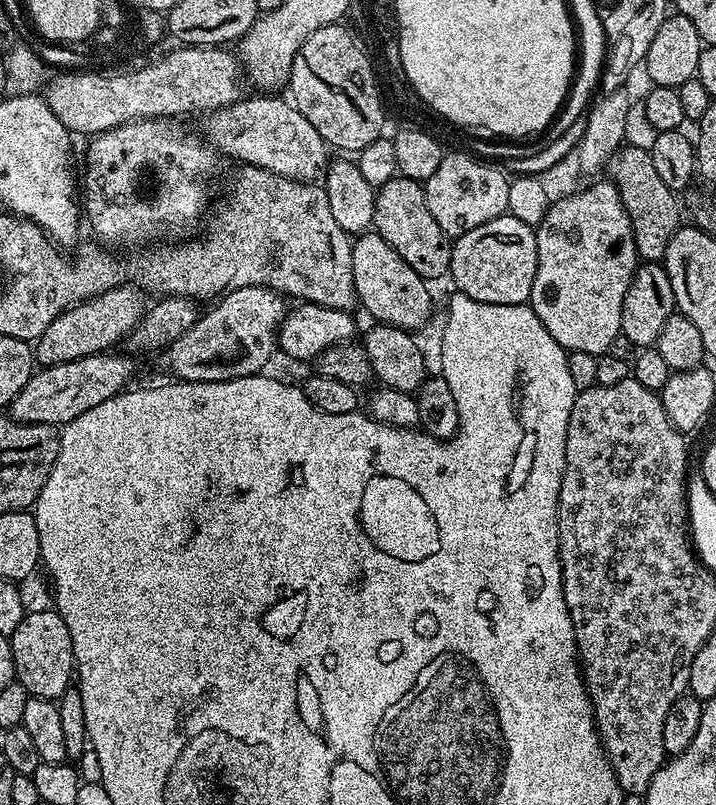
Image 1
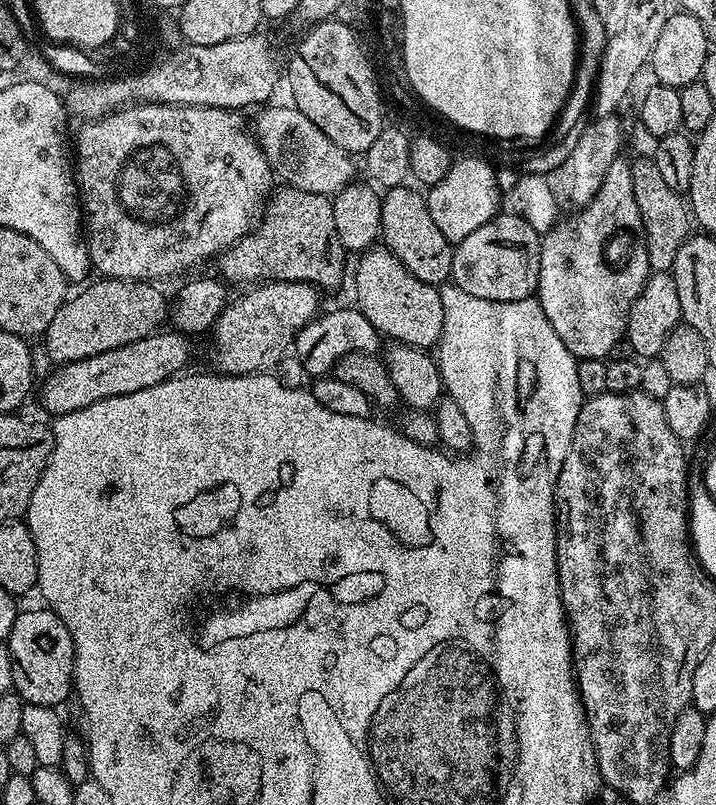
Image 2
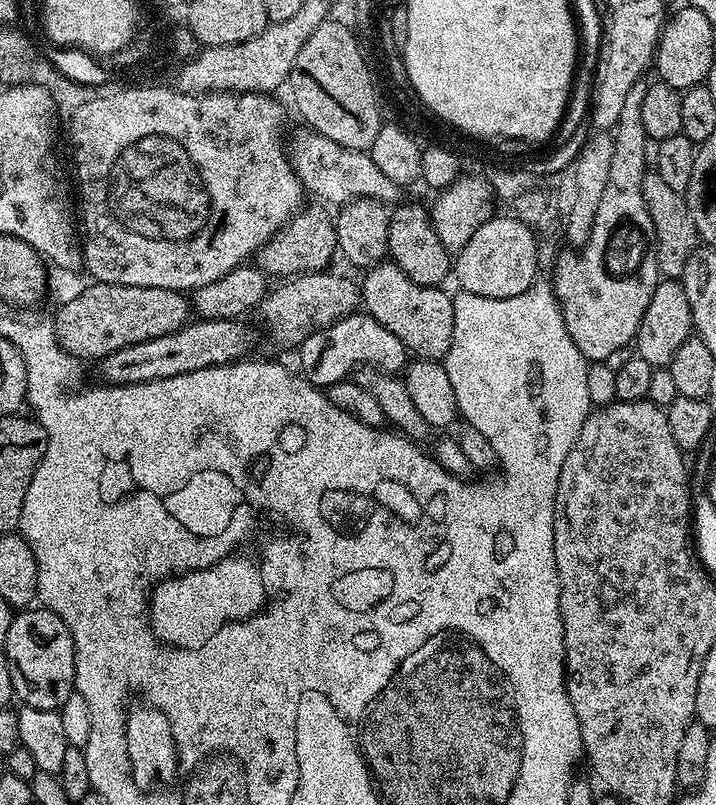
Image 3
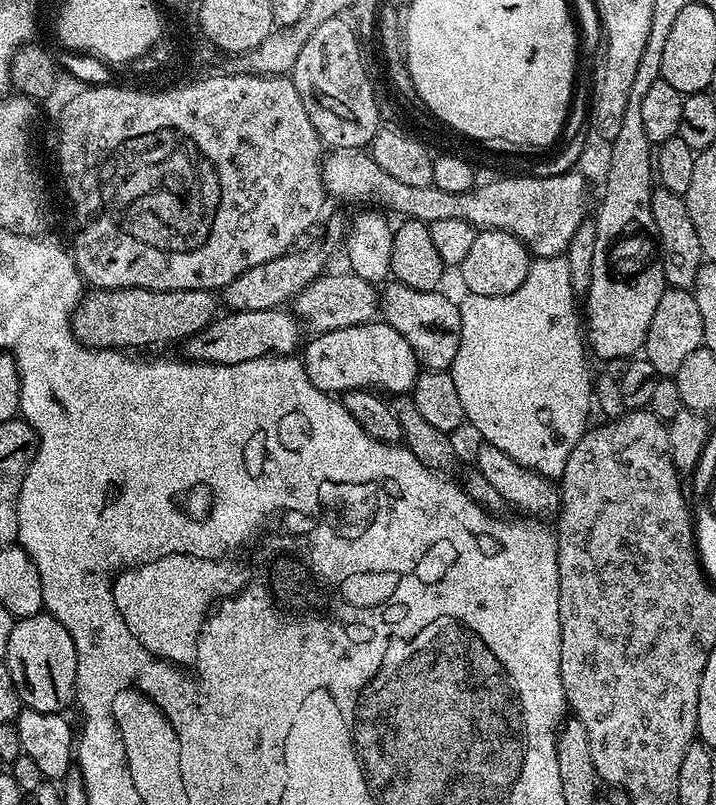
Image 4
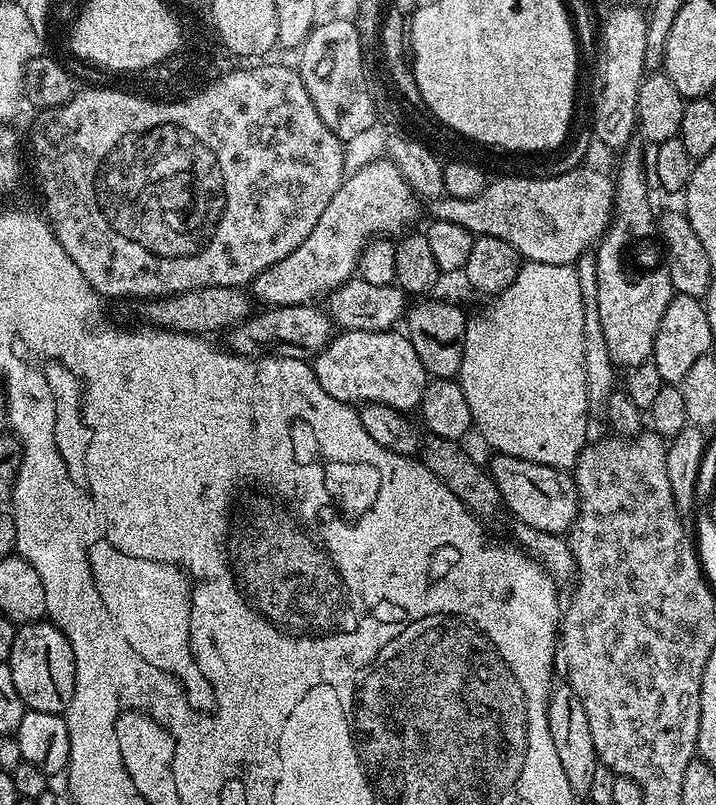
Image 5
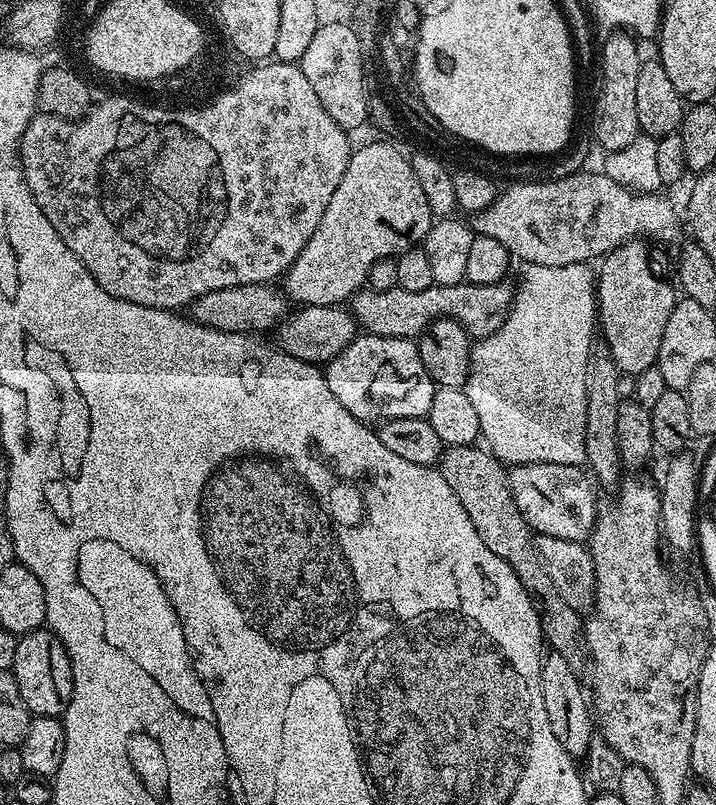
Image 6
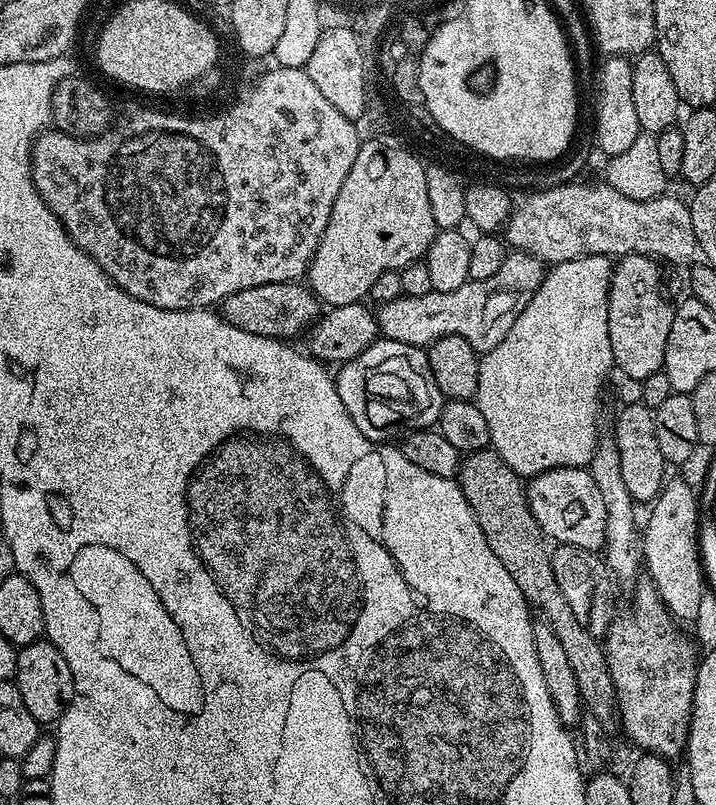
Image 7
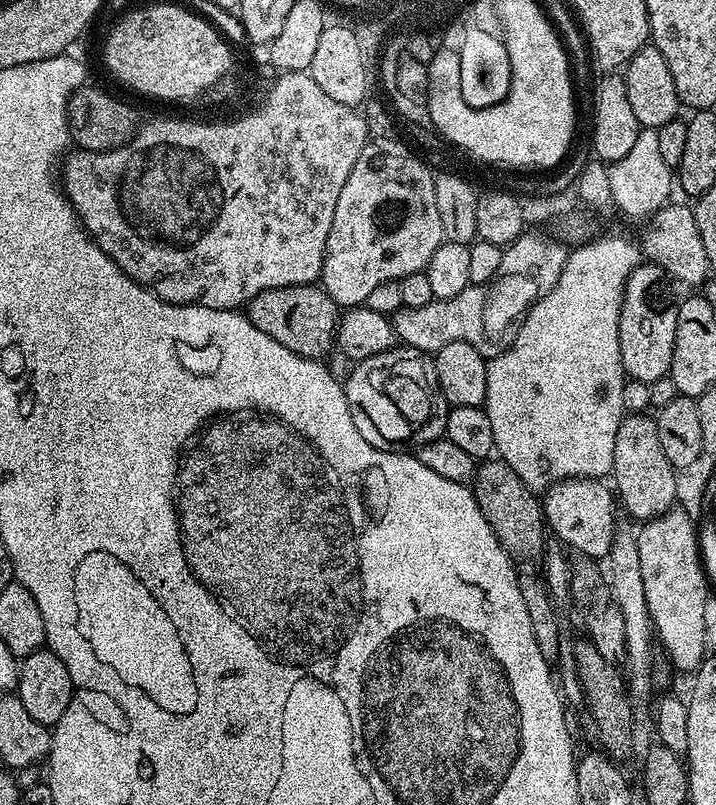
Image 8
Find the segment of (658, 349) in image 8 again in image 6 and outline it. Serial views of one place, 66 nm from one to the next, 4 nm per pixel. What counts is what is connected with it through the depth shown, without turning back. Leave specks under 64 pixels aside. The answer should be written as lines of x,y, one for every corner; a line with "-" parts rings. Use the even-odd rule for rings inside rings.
643,238
628,240
613,252
603,257
598,268
596,298
598,301
598,328
606,339
606,345
612,360
621,373
635,378
642,370
654,368
658,358
658,346
662,346
662,330
666,330
666,321
670,319
670,310
674,310
678,292
671,283
667,284
652,267
656,260
652,257
649,241

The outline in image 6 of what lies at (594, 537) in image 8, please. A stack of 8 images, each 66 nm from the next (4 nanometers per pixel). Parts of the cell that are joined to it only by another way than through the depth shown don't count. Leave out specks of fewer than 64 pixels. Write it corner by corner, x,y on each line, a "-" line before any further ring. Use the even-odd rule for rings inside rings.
558,462
514,464
508,468
508,485
510,494
514,494
514,506
518,506
518,514
526,518
533,533
581,542
587,541
592,535
598,503
596,492
592,489
593,481
581,465

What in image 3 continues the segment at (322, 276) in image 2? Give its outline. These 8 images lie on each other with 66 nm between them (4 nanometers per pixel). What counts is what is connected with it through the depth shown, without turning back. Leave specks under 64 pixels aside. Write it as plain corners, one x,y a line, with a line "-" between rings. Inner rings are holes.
305,207
296,213
270,242
261,246
254,257
255,267
262,269
269,277
291,278
303,276
309,272
323,272
329,267
332,255
337,255
336,225
331,215
323,212
325,209

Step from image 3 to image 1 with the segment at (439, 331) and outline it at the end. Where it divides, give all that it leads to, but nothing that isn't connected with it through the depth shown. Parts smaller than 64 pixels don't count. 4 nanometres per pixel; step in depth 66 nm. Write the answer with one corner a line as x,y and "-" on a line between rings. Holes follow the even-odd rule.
374,230
361,232
352,241
352,265
354,286
359,307
364,307
373,321
389,324
407,332
415,333
424,328
432,316
432,292
425,280
396,253
394,246
386,242

